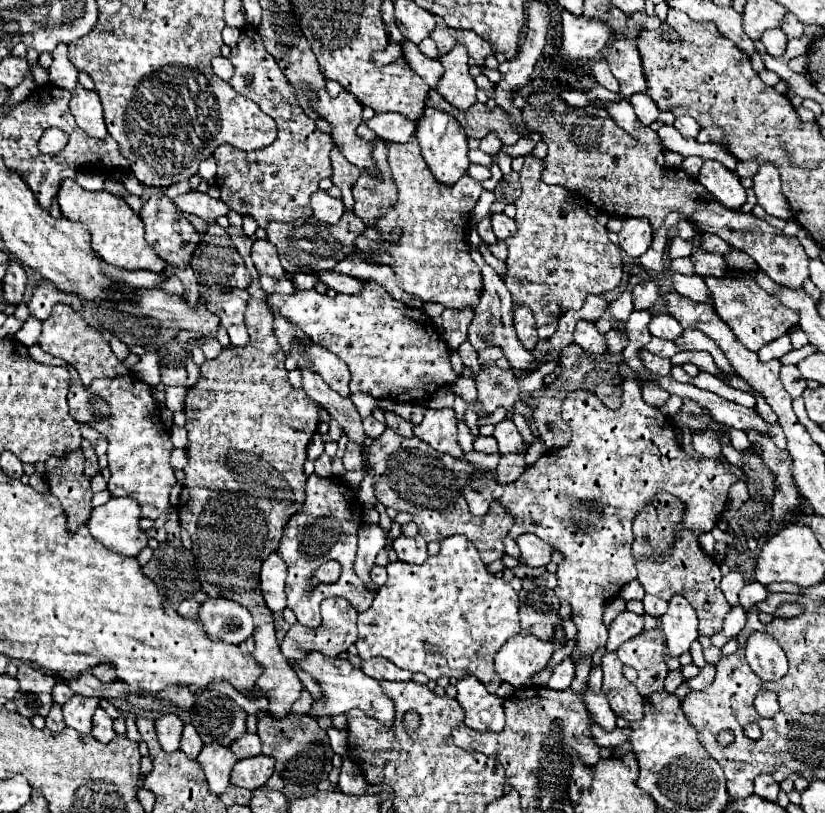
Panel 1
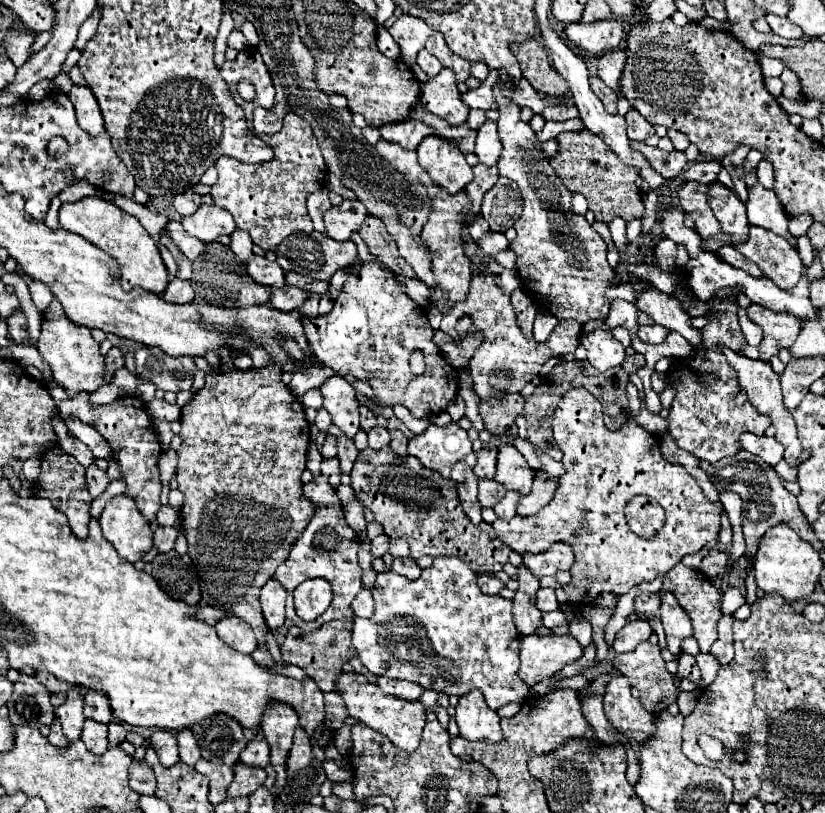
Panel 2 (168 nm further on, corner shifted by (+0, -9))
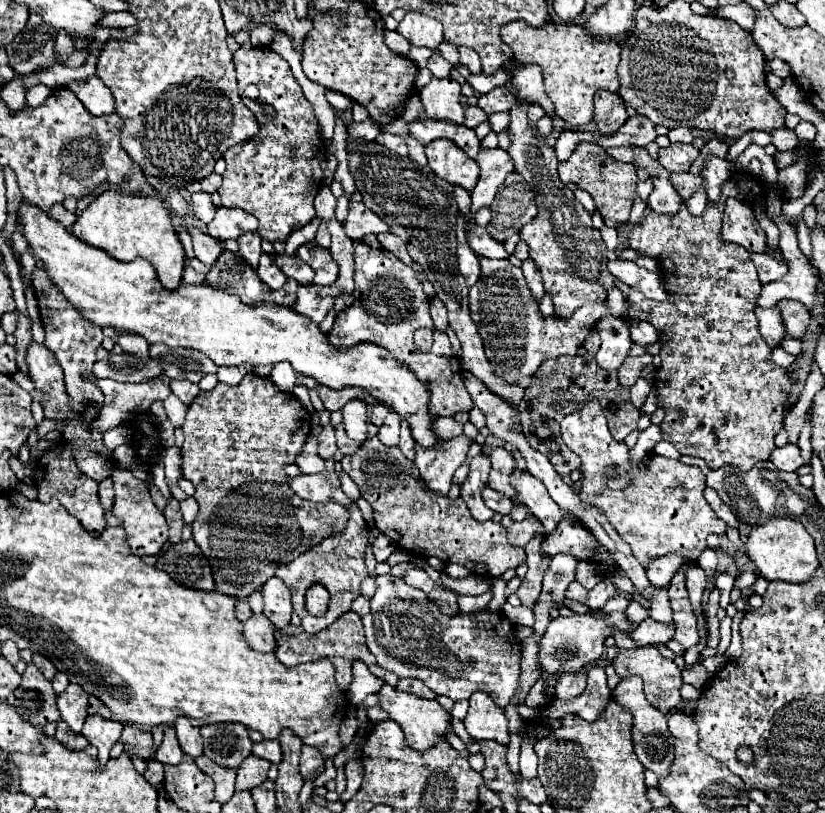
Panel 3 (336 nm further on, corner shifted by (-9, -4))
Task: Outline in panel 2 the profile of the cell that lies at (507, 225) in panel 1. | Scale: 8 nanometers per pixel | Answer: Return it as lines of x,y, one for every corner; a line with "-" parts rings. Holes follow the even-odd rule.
489,232
487,236
483,236
483,238
479,240
479,246
481,246
481,250
487,252
487,254
497,254
497,252
509,248
509,240
505,238
503,232

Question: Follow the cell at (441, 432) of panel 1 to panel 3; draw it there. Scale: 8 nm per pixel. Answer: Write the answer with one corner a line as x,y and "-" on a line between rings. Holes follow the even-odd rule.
458,435
450,441
442,441
432,449
422,449
416,445
416,467
420,471
422,481
436,495
446,495
452,485
454,471
466,459
470,447
470,439
466,435

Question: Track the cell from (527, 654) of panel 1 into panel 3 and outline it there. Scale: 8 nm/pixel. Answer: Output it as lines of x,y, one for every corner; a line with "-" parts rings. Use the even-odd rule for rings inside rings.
602,609
584,613
584,615
570,615
570,617
556,617
550,621
542,641
540,641
540,665
544,669
542,679
530,689
528,697
526,697
526,705
531,708
538,708
544,703
544,681
548,675
556,675
556,673
564,673
564,671
580,671
582,667
590,667
594,665
602,653
604,653
604,641
606,637
614,635
614,631
622,631
622,633
632,633
638,625
630,623
624,615
624,611
614,611
614,613
604,613

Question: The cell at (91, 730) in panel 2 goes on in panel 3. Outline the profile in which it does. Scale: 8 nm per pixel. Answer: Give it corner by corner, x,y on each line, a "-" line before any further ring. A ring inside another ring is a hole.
88,715
82,735
88,739
90,745
94,745
98,749
98,763
106,765
106,761
110,759
108,753
112,749
112,745
120,739
122,733
122,723
120,721
112,721
112,719
104,719
102,715

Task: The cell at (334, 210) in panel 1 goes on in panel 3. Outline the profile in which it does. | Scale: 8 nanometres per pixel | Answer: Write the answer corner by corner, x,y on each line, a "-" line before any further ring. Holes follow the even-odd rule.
360,201
360,203
350,203
344,231
350,239
362,239
370,233
374,233
374,235
388,233
390,227
386,227
386,223

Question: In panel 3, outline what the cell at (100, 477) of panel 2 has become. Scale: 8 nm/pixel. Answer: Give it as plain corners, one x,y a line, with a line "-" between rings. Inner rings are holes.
104,479
100,483
100,503
106,511
110,511
112,505
114,505
114,491
112,491
112,481
110,479

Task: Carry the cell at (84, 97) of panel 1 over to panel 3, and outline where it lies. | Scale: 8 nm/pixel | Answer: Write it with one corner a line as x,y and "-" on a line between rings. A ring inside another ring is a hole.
90,75
82,81
72,81
66,87
74,91
74,95
84,103
84,107
92,115
98,117
98,115
108,115
114,111
114,97
98,75

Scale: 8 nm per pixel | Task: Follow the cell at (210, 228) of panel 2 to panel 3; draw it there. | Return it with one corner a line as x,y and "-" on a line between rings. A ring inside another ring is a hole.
220,207
214,221
208,223
208,233
218,241
238,239
246,231
256,233
258,231
258,219
254,219
254,215
250,215
242,209

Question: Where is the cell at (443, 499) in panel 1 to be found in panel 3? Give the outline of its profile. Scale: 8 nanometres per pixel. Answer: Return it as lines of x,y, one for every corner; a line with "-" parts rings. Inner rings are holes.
378,437
368,439
354,455
346,455
342,471
358,485
360,495
372,505
376,527
392,539
396,547
408,549
420,557
438,557
442,563
458,563
470,569
474,575
500,577
508,569
516,569
524,563
524,549
512,547
506,541
506,529
494,521
476,521
470,517
466,503
450,497
440,497
426,487
420,487
422,479
400,473
404,467
412,467
398,447
386,447

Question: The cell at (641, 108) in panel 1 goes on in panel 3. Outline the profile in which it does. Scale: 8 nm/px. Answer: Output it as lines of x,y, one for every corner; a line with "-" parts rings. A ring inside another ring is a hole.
634,115
624,123
624,127
618,129
616,135
602,139
596,131
596,137
598,137
600,147
628,147
628,145
646,147
648,143
652,143
656,139
656,131
654,131
654,125
650,123
650,119
646,119
642,115

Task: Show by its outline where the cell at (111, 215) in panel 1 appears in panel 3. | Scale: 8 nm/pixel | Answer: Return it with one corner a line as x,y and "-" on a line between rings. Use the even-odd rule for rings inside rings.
104,191
76,219
72,233
86,245
108,251
108,255
118,261
132,261
136,257
148,259
166,289
178,289
182,283
186,263
184,249
176,235
172,215
160,197
132,197
118,191

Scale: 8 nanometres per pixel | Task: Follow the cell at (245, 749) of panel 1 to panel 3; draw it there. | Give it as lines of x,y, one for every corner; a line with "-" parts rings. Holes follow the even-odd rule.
260,741
252,747
252,755
262,757
270,763
280,763
282,761
282,751
280,751
280,743
278,741

